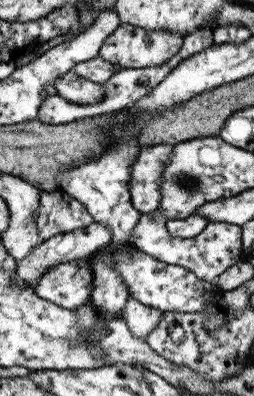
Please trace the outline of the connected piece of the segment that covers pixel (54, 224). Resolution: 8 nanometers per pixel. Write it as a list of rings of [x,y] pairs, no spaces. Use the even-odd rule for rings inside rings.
[[[65,190],[40,192],[40,211],[36,221],[40,241],[57,234],[69,233],[87,227],[94,222],[93,216]]]

